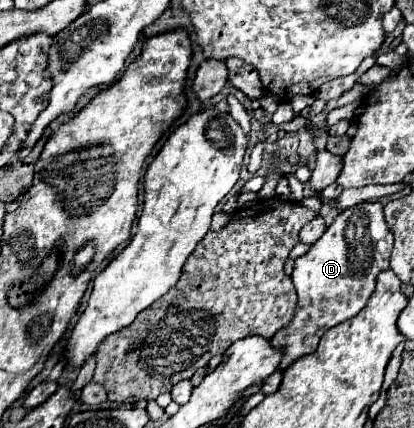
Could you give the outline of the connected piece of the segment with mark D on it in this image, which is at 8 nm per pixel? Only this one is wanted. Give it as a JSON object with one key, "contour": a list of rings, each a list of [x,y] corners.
{"contour":[[[359,203],[341,211],[323,237],[295,261],[291,281],[297,289],[297,307],[289,325],[271,337],[271,345],[283,351],[279,371],[297,359],[315,353],[323,333],[337,323],[355,317],[375,289],[375,279],[389,267],[393,233],[385,223],[381,203]]]}

